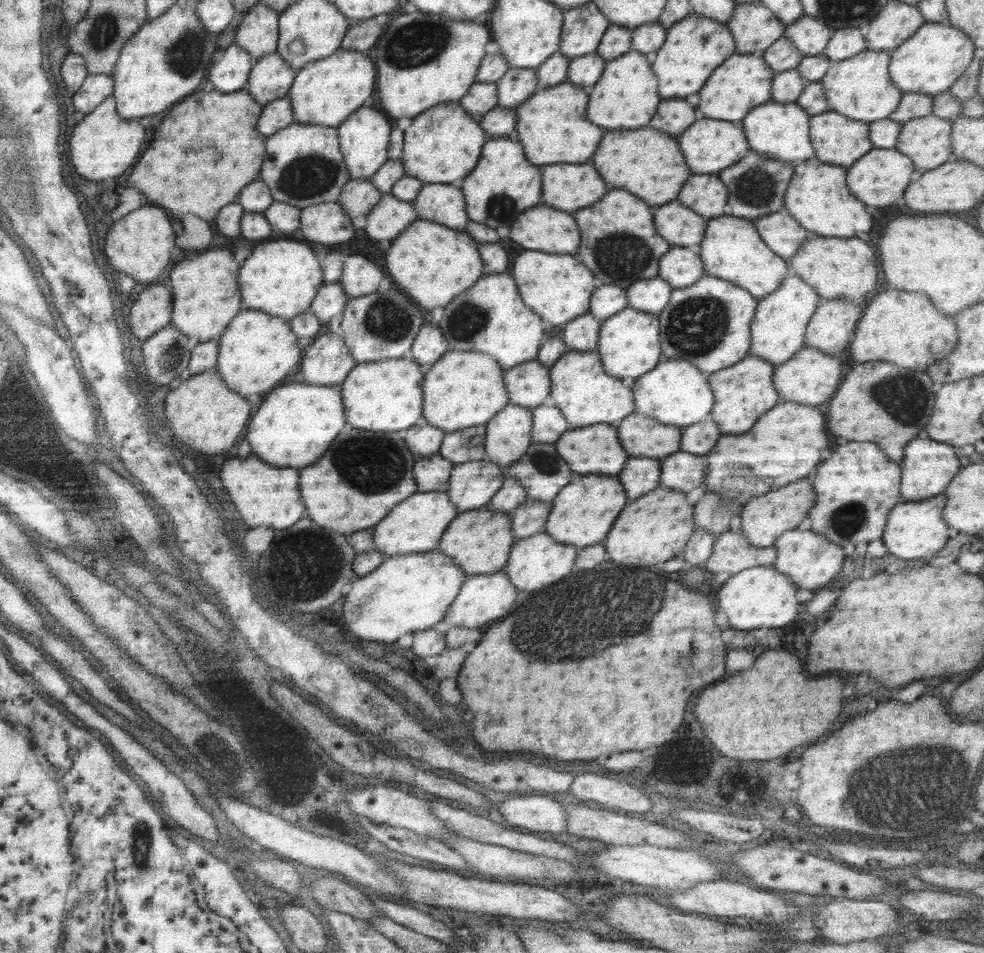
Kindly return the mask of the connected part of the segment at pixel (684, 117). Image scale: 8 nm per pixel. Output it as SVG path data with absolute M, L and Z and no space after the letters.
M665 99L660 101L647 126L654 130L660 130L660 132L666 132L674 138L679 138L695 120L694 105L685 99Z

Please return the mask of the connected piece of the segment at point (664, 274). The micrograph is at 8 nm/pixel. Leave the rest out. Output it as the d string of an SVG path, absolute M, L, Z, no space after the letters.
M671 247L659 262L659 277L674 289L689 287L704 275L702 259L693 249Z

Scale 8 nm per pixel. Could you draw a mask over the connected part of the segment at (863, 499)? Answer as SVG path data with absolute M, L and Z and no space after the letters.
M850 442L838 445L831 452L830 458L824 460L816 474L808 480L814 484L816 500L807 516L812 520L811 529L818 534L824 534L830 542L844 547L848 542L858 544L862 540L876 540L885 532L888 515L899 503L902 469L898 464L890 462L886 454L876 446L876 443Z

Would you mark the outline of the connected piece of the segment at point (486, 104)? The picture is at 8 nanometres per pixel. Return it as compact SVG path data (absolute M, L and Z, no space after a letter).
M475 82L461 98L459 105L480 122L484 113L497 106L498 99L496 83Z

